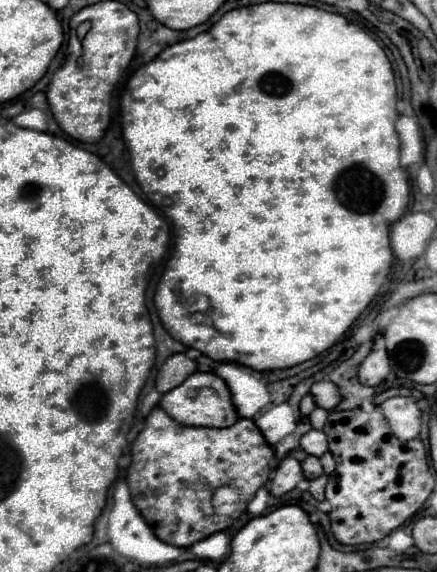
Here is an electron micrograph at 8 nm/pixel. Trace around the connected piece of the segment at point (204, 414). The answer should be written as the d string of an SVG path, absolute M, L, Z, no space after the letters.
M192 373L180 387L168 391L160 399L160 407L178 423L192 427L230 427L238 421L232 397L224 379L216 373Z

